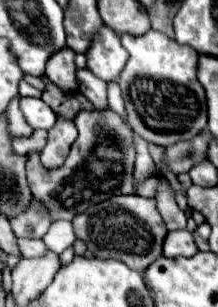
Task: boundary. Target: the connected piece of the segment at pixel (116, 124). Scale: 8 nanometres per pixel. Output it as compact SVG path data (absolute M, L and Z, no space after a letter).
M112 110L80 112L74 118L74 124L80 136L62 168L44 170L38 160L38 152L28 154L28 184L34 198L48 210L52 220L72 220L92 204L100 204L118 194L134 194L132 128Z

